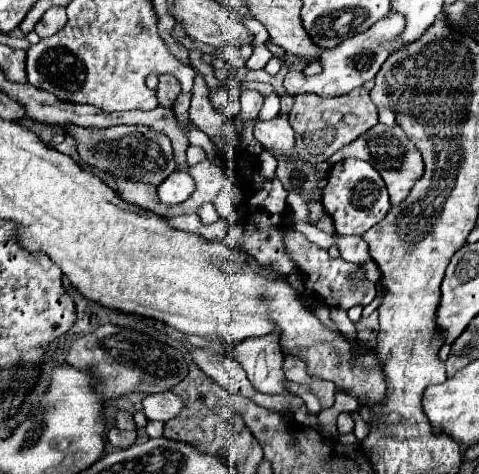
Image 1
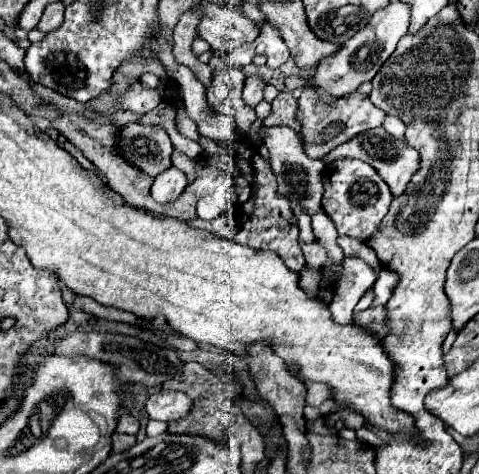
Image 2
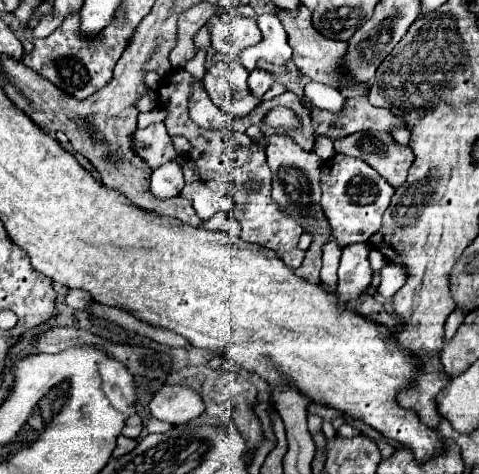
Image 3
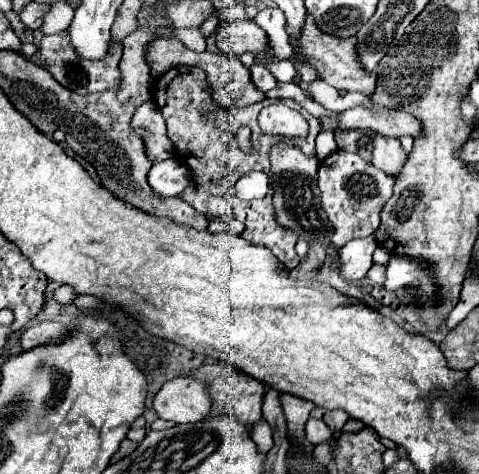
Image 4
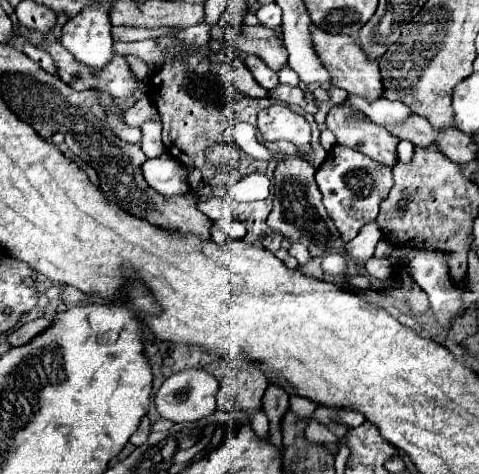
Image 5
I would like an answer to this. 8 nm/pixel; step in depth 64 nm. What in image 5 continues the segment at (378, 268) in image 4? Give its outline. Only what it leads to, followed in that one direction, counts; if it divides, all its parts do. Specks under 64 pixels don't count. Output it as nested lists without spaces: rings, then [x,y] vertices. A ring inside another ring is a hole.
[[[370,258],[365,265],[366,271],[377,280],[387,281],[391,277],[391,265],[388,259]]]

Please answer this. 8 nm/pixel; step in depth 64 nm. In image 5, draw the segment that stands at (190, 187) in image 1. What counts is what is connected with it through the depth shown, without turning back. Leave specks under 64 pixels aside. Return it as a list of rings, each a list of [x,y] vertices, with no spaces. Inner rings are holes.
[[[170,154],[144,162],[146,182],[164,196],[176,196],[188,192],[188,170]]]

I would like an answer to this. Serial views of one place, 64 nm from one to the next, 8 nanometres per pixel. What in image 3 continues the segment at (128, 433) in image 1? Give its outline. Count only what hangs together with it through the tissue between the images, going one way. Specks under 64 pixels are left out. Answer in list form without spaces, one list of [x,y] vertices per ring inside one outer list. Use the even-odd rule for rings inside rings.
[[[118,436],[118,444],[116,444],[116,448],[114,448],[114,458],[118,458],[118,456],[122,456],[122,454],[128,454],[132,448],[136,446],[136,440],[132,440],[132,438],[126,438],[126,436]]]

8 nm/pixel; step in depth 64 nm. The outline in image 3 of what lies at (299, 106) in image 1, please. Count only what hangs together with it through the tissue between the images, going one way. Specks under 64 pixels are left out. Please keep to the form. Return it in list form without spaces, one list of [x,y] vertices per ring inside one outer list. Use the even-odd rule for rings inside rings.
[[[306,96],[302,98],[302,106],[310,112],[316,138],[328,136],[330,140],[338,140],[354,132],[364,130],[388,132],[392,126],[406,126],[398,116],[392,116],[392,112],[388,112],[386,108],[372,106],[366,96],[348,98],[340,112],[320,110]]]

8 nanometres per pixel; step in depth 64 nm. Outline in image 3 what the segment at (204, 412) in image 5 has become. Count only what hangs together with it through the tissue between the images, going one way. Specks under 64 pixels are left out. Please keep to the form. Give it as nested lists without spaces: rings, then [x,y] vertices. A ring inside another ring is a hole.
[[[162,386],[148,404],[152,418],[170,422],[174,426],[186,424],[188,420],[204,412],[204,402],[200,394],[184,386]]]

